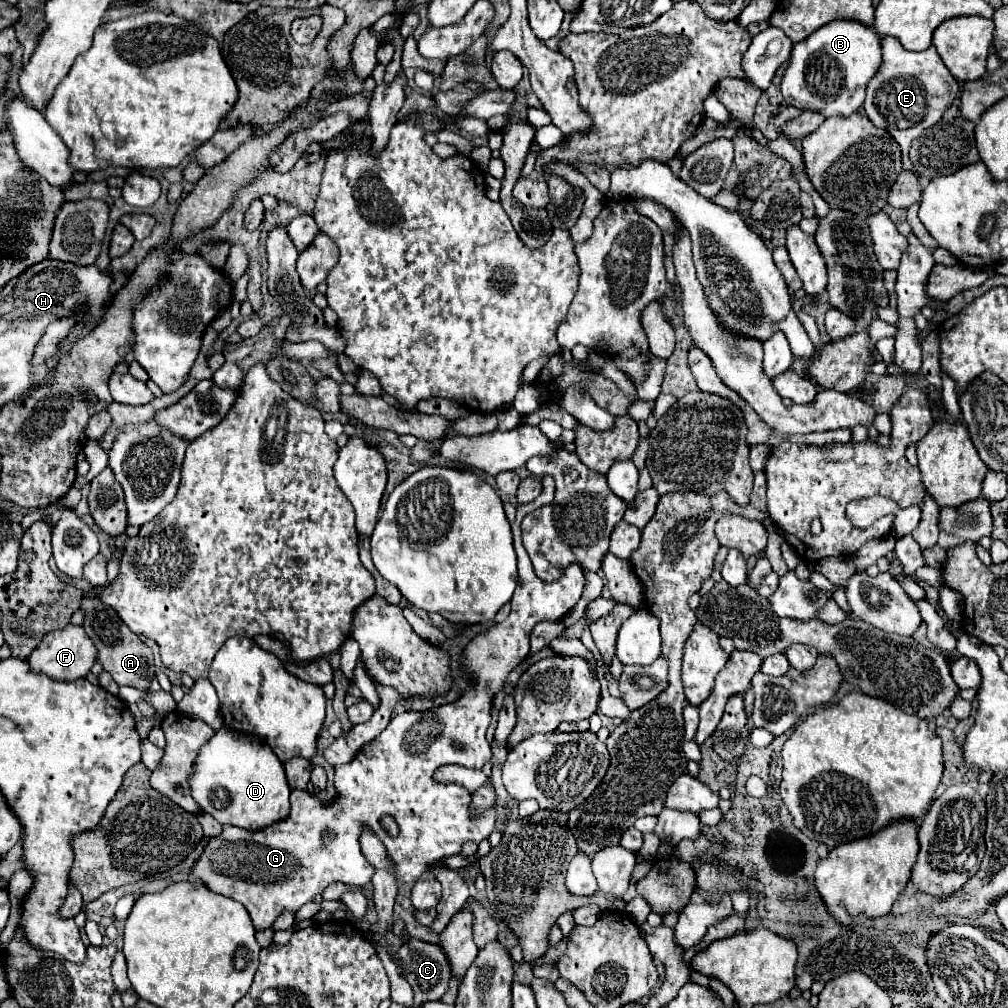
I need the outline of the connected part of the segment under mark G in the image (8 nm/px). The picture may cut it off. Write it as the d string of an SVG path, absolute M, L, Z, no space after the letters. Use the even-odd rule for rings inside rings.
M544 475L542 485L544 485L544 489L542 489L540 497L536 497L532 503L518 505L516 521L512 525L514 549L518 555L518 585L516 585L516 591L512 597L510 615L502 623L496 623L490 629L478 633L474 639L470 639L470 643L462 651L462 667L460 669L462 669L462 675L470 681L470 687L464 689L462 697L458 697L454 703L446 703L446 705L422 711L422 713L406 711L406 713L396 715L390 721L390 725L376 739L366 743L350 763L336 767L336 775L334 775L336 797L332 801L322 803L316 795L302 791L302 789L296 789L296 791L292 791L292 811L286 819L272 823L270 827L266 827L262 831L254 831L254 833L240 829L240 827L224 825L220 835L210 837L208 845L204 847L202 857L192 867L192 875L198 881L206 883L212 891L242 903L248 909L256 931L264 931L264 929L272 927L276 917L282 915L284 911L298 911L302 905L314 901L314 897L322 895L324 889L332 883L346 883L346 885L370 883L370 879L374 875L374 867L370 867L370 863L366 861L366 857L362 855L360 845L358 845L362 829L370 829L378 835L378 839L382 841L382 845L388 851L388 859L394 865L396 881L410 883L410 885L416 883L418 879L422 879L434 863L444 861L452 855L458 855L464 843L468 843L468 841L480 843L482 839L486 839L494 831L494 813L484 813L472 823L470 811L468 811L470 791L466 787L454 785L454 783L438 785L438 783L434 783L432 773L440 765L446 765L446 763L458 763L458 765L464 765L470 769L482 769L482 765L492 759L492 749L490 749L490 743L486 741L486 731L488 731L490 721L492 721L494 697L500 693L508 673L512 669L516 669L526 659L528 649L530 649L532 629L542 621L552 621L552 623L560 621L564 615L568 615L568 611L578 603L578 599L582 595L582 589L586 583L582 567L570 565L564 571L564 575L558 579L558 583L544 583L542 579L536 577L532 563L530 563L530 557L522 545L520 523L522 523L524 515L554 501L554 493L556 493L554 479L550 475ZM384 813L390 813L396 817L398 827L400 827L398 837L388 837L382 831L380 815L384 815Z

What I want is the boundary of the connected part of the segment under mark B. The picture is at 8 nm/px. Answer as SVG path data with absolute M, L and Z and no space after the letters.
M838 19L814 31L792 49L790 65L782 77L784 99L800 109L820 111L826 117L852 115L864 103L866 83L882 65L882 37L864 23Z

